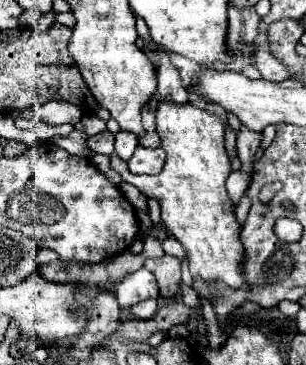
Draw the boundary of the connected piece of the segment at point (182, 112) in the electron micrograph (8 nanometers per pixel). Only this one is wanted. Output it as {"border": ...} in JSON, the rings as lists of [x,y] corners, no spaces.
{"border":[[[163,101],[157,109],[157,133],[161,147],[167,153],[165,167],[157,175],[131,175],[127,163],[115,153],[109,157],[111,169],[115,169],[123,181],[135,185],[147,197],[157,197],[161,203],[161,219],[169,233],[187,249],[189,271],[193,279],[205,283],[223,281],[233,289],[249,289],[241,273],[245,249],[239,233],[241,225],[235,219],[233,201],[227,195],[225,181],[231,173],[231,163],[223,145],[225,123],[207,111],[191,105],[177,107]]]}

